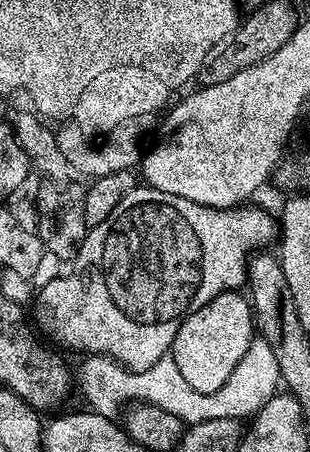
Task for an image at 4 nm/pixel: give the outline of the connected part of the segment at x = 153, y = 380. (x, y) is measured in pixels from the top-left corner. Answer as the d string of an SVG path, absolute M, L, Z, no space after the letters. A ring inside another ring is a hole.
M259 337L253 338L252 344L246 349L246 357L242 357L234 373L226 377L226 385L222 385L222 389L214 389L214 393L198 393L190 389L190 385L179 381L164 383L163 362L156 363L145 371L134 371L122 366L110 355L88 355L85 360L80 367L80 375L78 371L78 391L84 394L84 399L88 402L85 404L91 410L114 420L121 418L130 401L135 401L158 405L158 409L174 413L174 417L178 417L186 425L218 421L218 417L248 421L253 415L257 415L266 401L270 401L272 395L277 394L282 383L278 361L274 361L270 345Z

